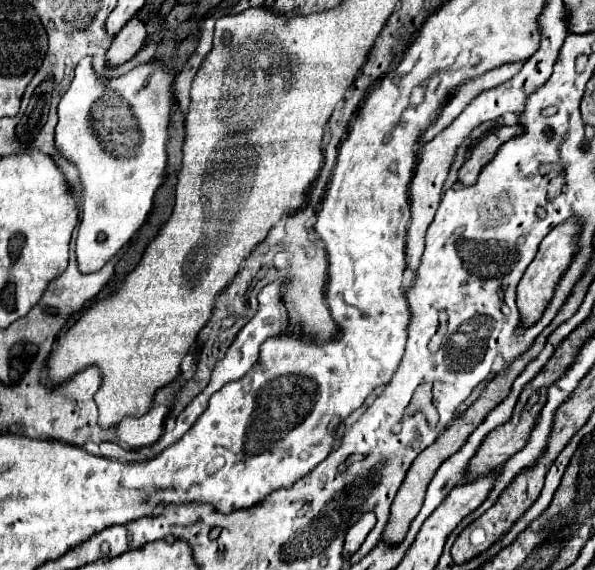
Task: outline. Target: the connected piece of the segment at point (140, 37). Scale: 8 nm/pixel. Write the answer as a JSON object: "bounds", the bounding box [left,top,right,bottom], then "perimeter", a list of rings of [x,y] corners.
{"bounds":[105,17,147,67],"perimeter":[[[135,17],[131,19],[121,33],[117,33],[117,37],[113,39],[107,55],[105,55],[105,61],[109,67],[117,67],[117,65],[123,65],[127,63],[131,57],[135,57],[135,53],[143,47],[143,41],[147,37],[147,31],[145,31],[145,25]]]}

